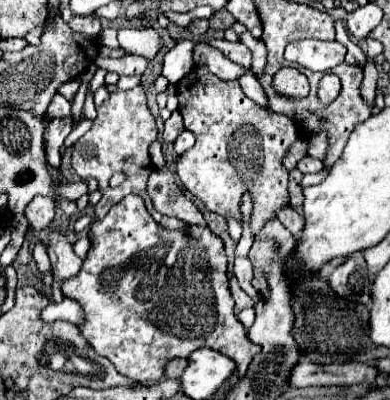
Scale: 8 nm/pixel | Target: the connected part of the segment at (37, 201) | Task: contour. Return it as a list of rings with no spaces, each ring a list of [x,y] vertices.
[[[34,196],[24,214],[34,230],[44,230],[54,220],[54,200],[48,196]]]

